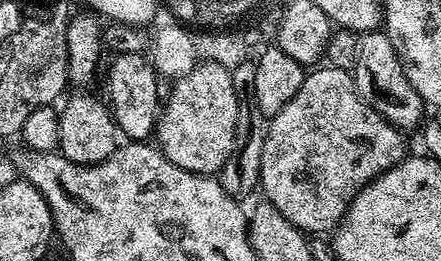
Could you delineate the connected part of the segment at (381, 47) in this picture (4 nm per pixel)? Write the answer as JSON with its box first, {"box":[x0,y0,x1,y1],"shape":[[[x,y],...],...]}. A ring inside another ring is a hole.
{"box":[353,29,424,132],"shape":[[[382,29],[368,30],[359,34],[359,51],[353,77],[364,104],[373,108],[396,130],[408,132],[407,130],[413,129],[415,125],[418,127],[424,121],[423,97],[419,95],[417,88],[413,88],[413,84],[409,84],[409,76],[405,76],[403,61],[397,56],[389,36]]]}

